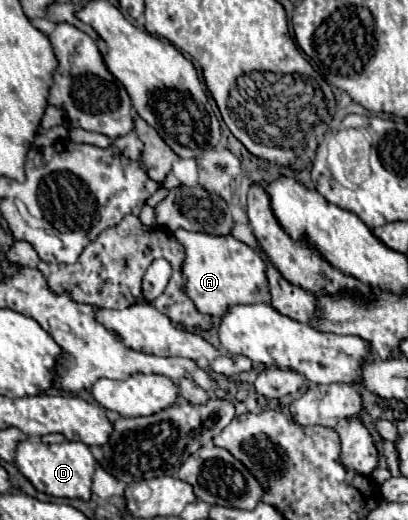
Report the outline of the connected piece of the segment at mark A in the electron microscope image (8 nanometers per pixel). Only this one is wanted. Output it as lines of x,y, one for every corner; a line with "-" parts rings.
183,228
175,230
173,234
185,246
185,290
199,312
211,314
213,318
221,318
227,314
229,306
271,302
271,292
265,274
267,266
253,248
235,240
233,236
209,236
201,232
187,232

